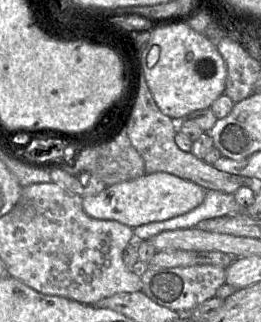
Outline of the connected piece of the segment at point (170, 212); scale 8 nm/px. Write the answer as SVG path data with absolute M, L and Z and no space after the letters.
M146 173L139 178L107 186L97 195L82 197L82 207L84 212L94 219L113 220L136 228L151 222L165 221L193 210L203 202L205 190L198 184L169 173Z

